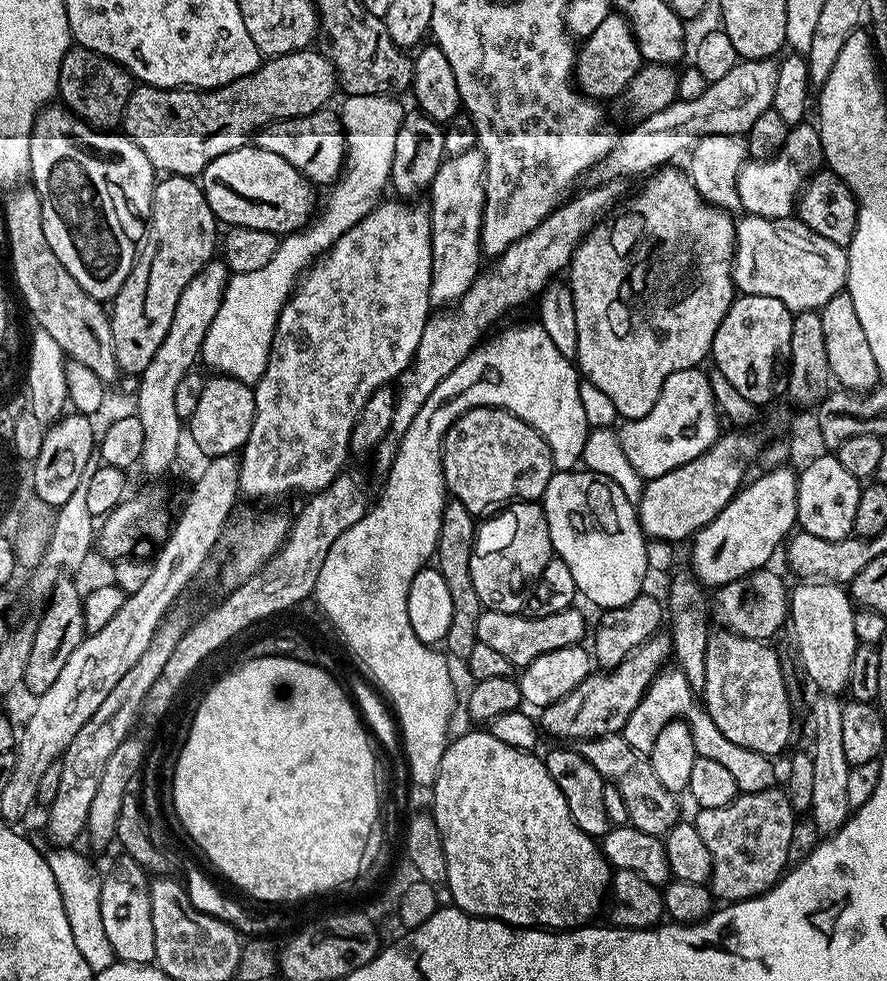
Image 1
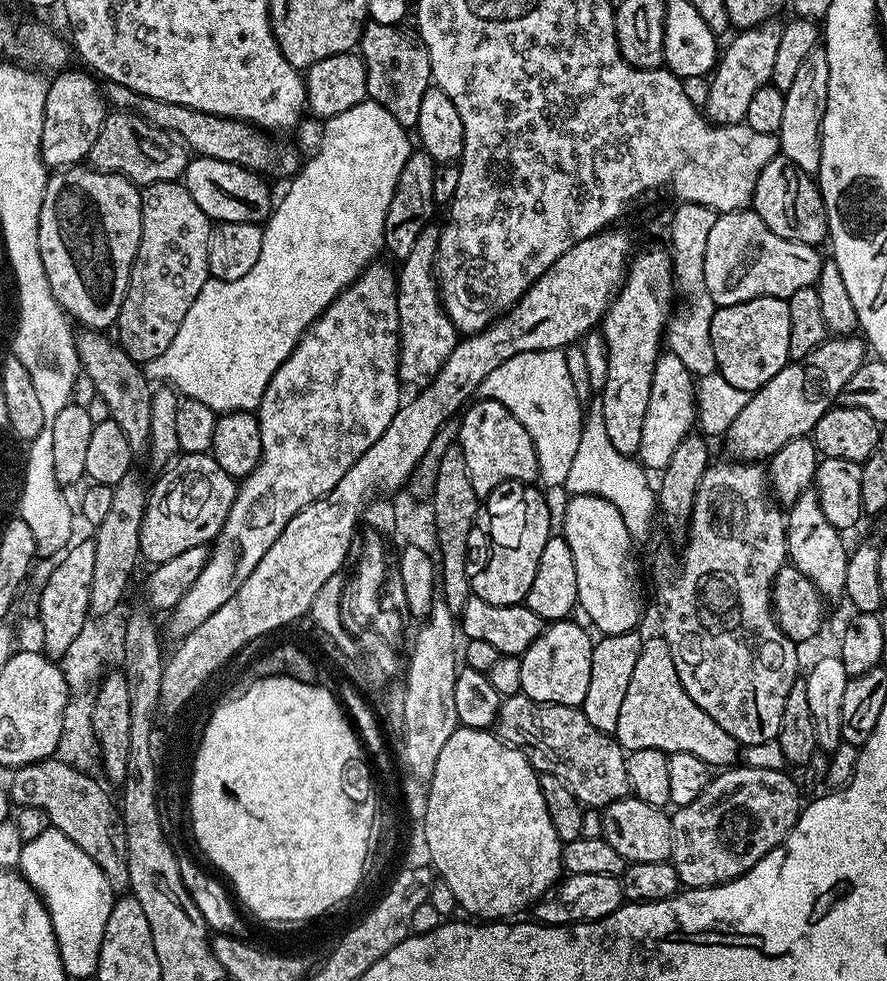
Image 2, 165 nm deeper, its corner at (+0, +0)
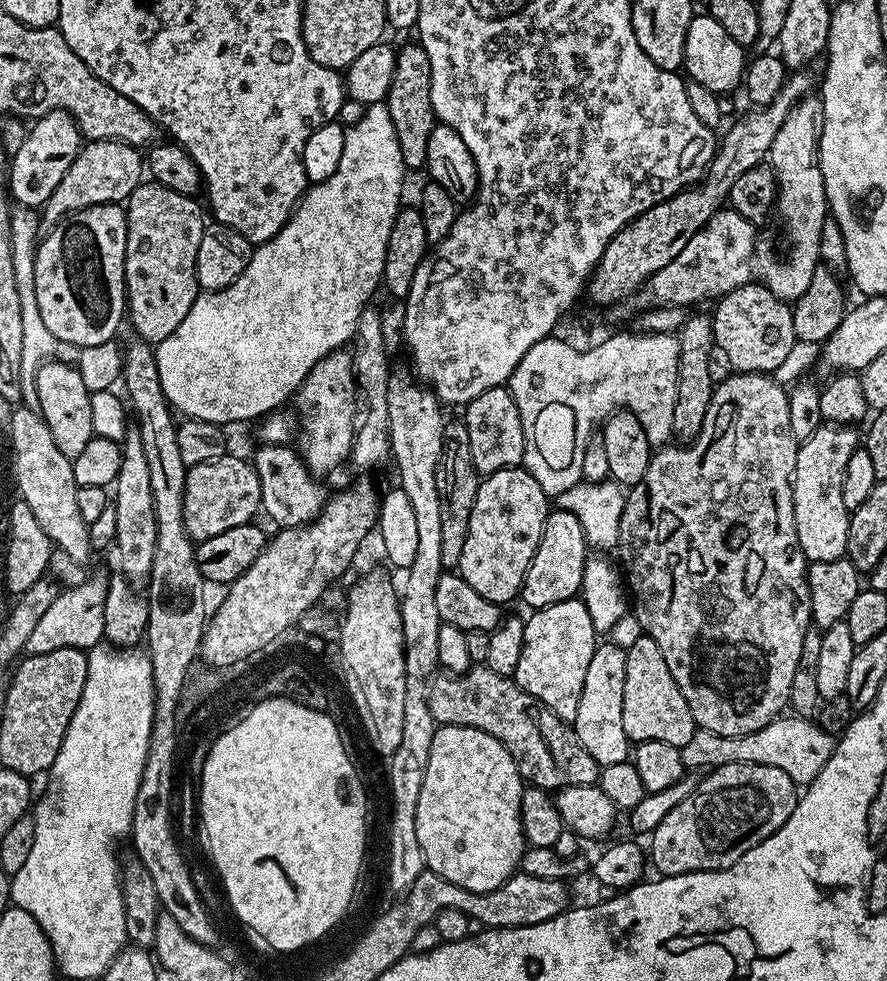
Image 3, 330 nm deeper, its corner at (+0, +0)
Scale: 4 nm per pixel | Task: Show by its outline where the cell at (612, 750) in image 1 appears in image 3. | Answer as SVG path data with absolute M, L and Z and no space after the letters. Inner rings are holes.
M473 666L467 672L437 675L427 685L426 695L428 709L436 719L437 725L466 726L482 730L490 734L490 738L498 738L498 742L506 746L510 758L514 758L516 769L529 785L559 790L568 784L596 784L599 781L601 765L596 764L594 758L590 758L590 754L586 754L586 750L578 742L575 727L558 714L554 714L538 698L526 694L511 676L494 674L494 670L486 666Z

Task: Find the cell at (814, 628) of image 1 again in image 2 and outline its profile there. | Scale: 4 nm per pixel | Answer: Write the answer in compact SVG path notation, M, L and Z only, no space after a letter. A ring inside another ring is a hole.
M815 491L803 492L786 512L788 530L788 560L791 567L802 570L810 582L825 598L844 596L846 586L846 566L848 565L849 545L844 545L841 529L830 526L824 508L820 505L819 495Z

